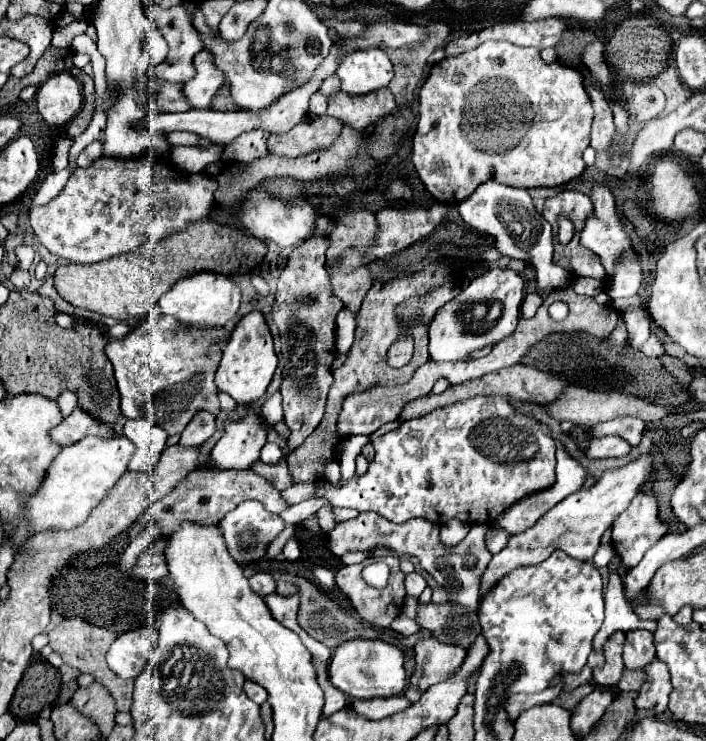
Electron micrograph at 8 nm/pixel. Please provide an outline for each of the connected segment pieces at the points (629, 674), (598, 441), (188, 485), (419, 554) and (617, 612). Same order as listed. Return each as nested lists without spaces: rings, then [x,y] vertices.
[[[625,670],[621,680],[617,682],[619,690],[639,690],[643,684],[643,670]]]
[[[603,436],[593,438],[587,450],[587,458],[623,458],[631,452],[631,444],[619,436]]]
[[[199,466],[183,482],[179,482],[179,486],[173,488],[167,496],[153,502],[135,520],[133,528],[129,530],[129,536],[131,538],[139,536],[147,526],[157,526],[163,536],[169,536],[169,534],[177,532],[183,522],[195,522],[195,524],[203,524],[203,526],[219,524],[219,520],[227,512],[237,508],[243,500],[259,500],[265,506],[265,510],[269,510],[273,514],[279,514],[281,510],[287,508],[279,490],[275,486],[271,486],[271,482],[267,482],[263,476],[255,474],[253,470],[219,470],[213,466]]]
[[[363,512],[359,514],[359,518],[339,522],[337,528],[329,534],[329,546],[335,556],[343,556],[347,552],[359,552],[359,550],[369,552],[375,546],[387,546],[397,554],[415,556],[421,562],[423,570],[429,572],[447,590],[451,602],[477,610],[481,576],[483,570],[487,568],[487,562],[491,560],[491,552],[485,546],[485,532],[487,526],[471,526],[469,534],[459,546],[443,546],[443,542],[439,540],[439,524],[435,522],[415,518],[403,524],[395,524],[375,512]]]
[[[611,572],[605,592],[605,620],[593,638],[593,648],[601,650],[607,638],[617,630],[629,632],[633,628],[647,628],[649,632],[655,632],[655,626],[657,624],[653,620],[641,620],[633,610],[629,610],[629,602],[623,598],[621,578]]]

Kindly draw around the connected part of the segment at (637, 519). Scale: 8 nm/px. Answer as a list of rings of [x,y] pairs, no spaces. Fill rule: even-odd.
[[[637,492],[627,510],[613,524],[613,546],[627,568],[635,568],[643,554],[667,534],[669,526],[659,518],[653,494]]]

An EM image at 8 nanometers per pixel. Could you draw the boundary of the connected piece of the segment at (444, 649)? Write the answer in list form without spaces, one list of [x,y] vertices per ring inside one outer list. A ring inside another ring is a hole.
[[[433,636],[421,638],[415,644],[415,672],[421,672],[421,678],[417,682],[417,686],[409,686],[405,690],[405,696],[413,702],[419,700],[419,696],[433,684],[447,680],[461,664],[465,658],[463,648],[459,646],[451,646],[451,644],[443,644]]]

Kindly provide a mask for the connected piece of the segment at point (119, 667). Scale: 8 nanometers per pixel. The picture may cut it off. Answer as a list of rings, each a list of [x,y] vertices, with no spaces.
[[[139,628],[133,632],[125,632],[111,644],[107,652],[107,664],[123,680],[137,678],[143,672],[155,646],[157,628]]]

